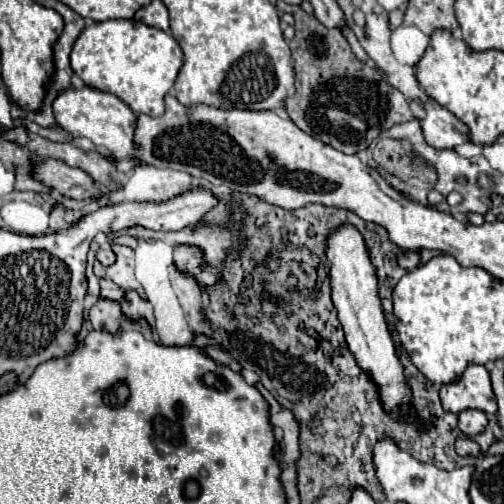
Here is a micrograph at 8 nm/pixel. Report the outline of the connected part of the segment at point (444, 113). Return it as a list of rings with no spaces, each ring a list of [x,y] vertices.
[[[428,98],[420,104],[426,116],[420,120],[424,138],[430,146],[438,150],[452,150],[464,142],[470,142],[470,130],[454,114],[442,108],[438,102]]]

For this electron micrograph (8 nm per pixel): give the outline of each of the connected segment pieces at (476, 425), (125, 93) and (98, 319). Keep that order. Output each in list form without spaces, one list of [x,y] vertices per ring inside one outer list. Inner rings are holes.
[[[464,410],[458,414],[458,428],[468,434],[468,438],[478,436],[488,426],[488,418],[480,410]],[[472,434],[472,436],[470,436]]]
[[[106,20],[106,22],[94,22],[80,32],[76,42],[72,44],[70,66],[88,86],[94,86],[102,92],[110,92],[118,96],[136,114],[162,116],[164,96],[170,92],[178,76],[178,70],[182,66],[182,50],[178,42],[172,38],[172,34],[160,28],[150,28],[136,20]]]
[[[100,298],[100,300],[90,308],[88,318],[90,318],[94,330],[118,332],[124,314],[122,314],[122,310],[120,310],[120,302]]]

